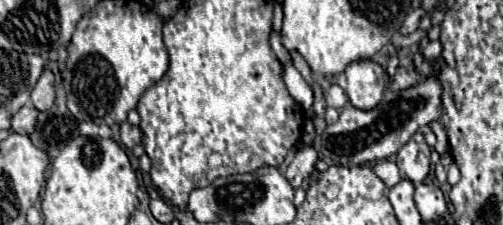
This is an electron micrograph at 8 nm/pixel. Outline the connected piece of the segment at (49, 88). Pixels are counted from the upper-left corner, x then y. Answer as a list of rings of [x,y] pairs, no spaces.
[[[45,69],[35,85],[35,89],[31,91],[31,101],[39,111],[51,109],[53,101],[55,101],[55,87],[53,87],[53,73],[51,69]]]

